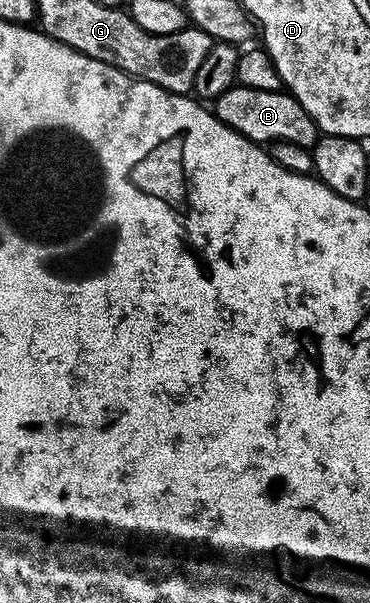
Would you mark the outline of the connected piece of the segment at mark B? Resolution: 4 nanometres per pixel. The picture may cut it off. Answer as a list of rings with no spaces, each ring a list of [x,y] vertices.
[[[235,85],[220,93],[218,99],[213,100],[212,110],[221,123],[236,129],[236,133],[248,137],[253,143],[259,145],[269,145],[276,141],[292,141],[292,145],[313,148],[320,138],[320,132],[312,117],[308,117],[300,101],[296,101],[293,95],[285,90],[248,89]]]

